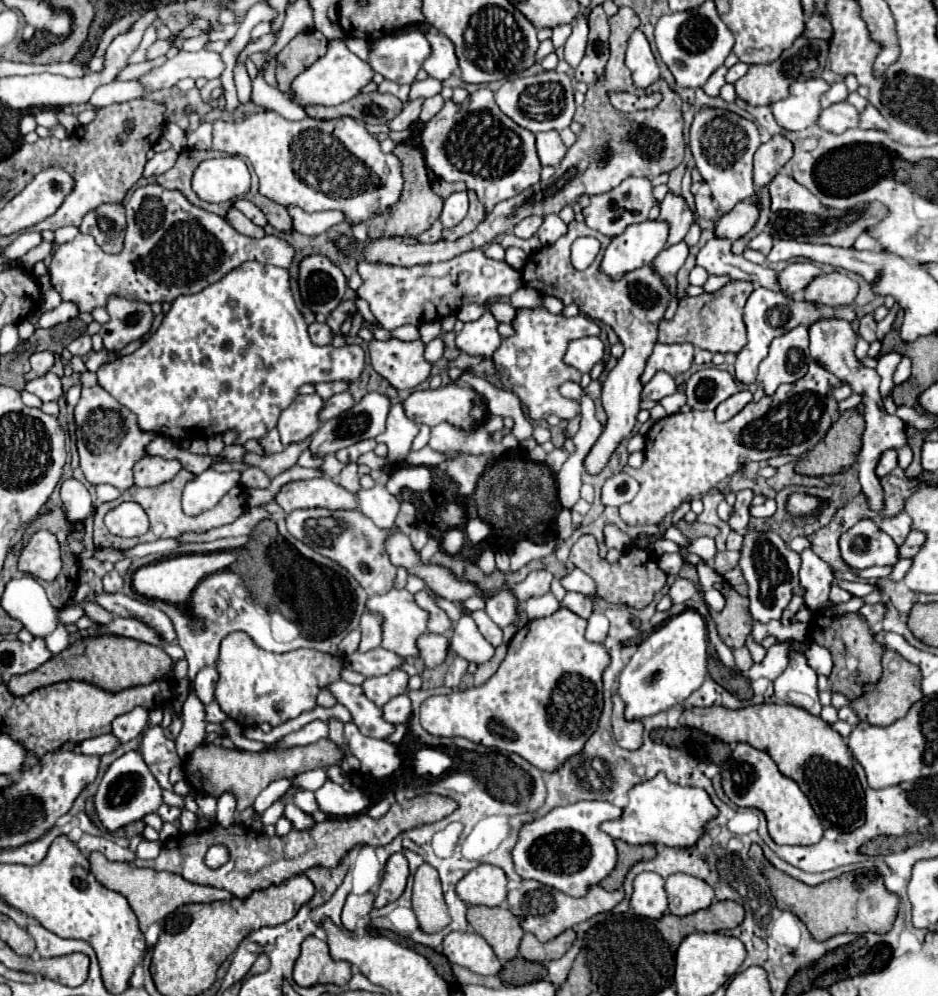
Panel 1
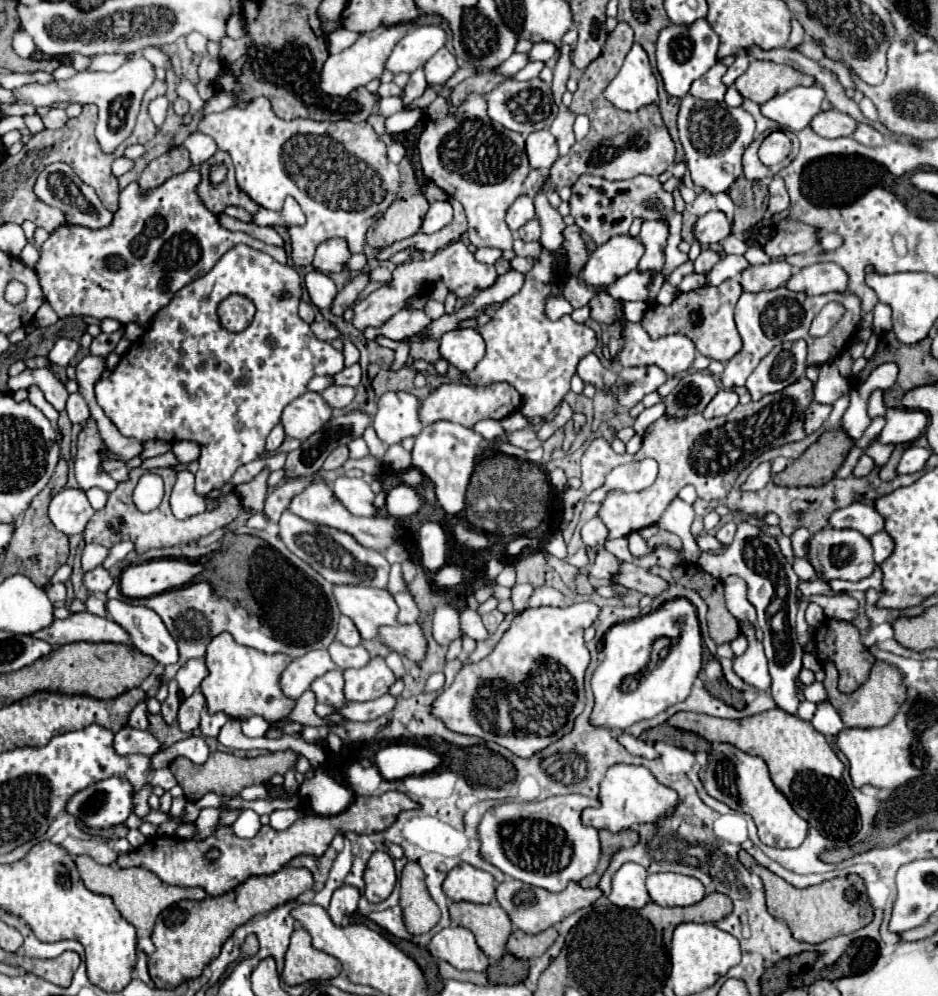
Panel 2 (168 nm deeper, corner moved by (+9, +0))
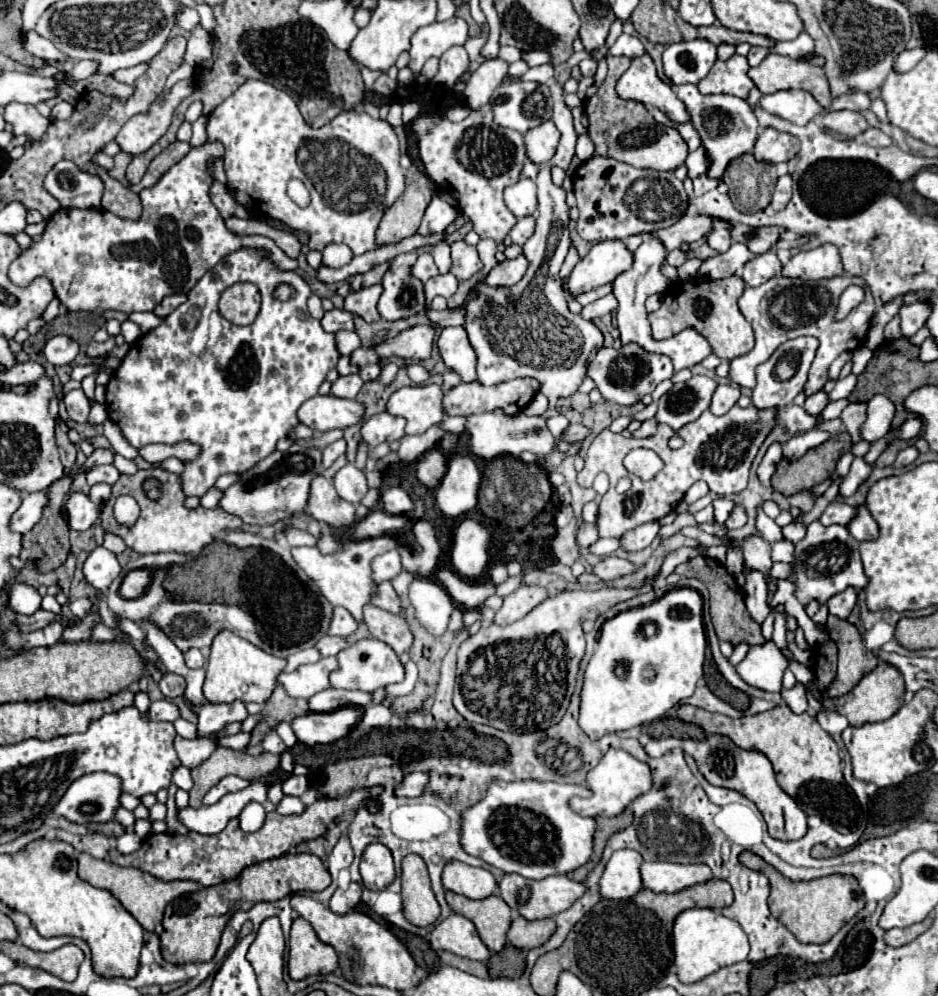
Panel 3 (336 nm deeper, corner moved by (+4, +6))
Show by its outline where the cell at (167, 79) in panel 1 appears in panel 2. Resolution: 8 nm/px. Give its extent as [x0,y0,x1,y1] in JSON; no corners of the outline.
[14,56,156,154]

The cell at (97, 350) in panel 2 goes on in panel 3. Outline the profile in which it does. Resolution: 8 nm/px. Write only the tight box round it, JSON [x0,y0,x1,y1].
[85,338,115,360]

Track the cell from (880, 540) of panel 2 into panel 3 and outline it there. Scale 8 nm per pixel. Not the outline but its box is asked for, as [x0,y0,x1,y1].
[847,506,877,540]

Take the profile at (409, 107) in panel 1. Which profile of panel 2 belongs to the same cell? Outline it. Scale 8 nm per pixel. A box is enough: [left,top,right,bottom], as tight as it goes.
[404,70,428,110]

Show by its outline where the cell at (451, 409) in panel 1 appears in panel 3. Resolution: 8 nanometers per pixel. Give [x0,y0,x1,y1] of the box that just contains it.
[443,378,541,416]

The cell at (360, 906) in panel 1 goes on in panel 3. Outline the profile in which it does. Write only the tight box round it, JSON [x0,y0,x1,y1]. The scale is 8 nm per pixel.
[329,882,361,914]

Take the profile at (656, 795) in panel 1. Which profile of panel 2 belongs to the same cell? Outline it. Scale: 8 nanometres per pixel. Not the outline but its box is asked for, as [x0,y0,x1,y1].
[582,764,680,832]

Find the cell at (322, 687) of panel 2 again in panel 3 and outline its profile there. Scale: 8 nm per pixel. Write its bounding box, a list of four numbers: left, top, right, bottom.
[277,658,337,698]

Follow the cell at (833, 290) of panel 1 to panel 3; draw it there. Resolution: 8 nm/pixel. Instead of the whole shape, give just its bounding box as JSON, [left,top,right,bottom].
[783,244,843,280]

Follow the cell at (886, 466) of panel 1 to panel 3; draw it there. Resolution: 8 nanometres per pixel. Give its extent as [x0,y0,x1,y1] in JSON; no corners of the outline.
[839,458,871,498]

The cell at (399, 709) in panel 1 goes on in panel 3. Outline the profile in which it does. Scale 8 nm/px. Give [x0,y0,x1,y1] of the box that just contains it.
[309,688,371,712]

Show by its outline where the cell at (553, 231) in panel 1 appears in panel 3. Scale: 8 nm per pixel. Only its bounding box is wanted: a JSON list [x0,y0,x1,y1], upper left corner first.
[509,216,535,246]

